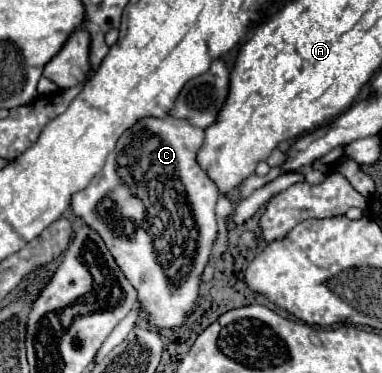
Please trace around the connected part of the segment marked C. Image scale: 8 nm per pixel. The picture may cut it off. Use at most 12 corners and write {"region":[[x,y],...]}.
{"region":[[141,118],[71,196],[155,330],[217,238],[203,130]]}

